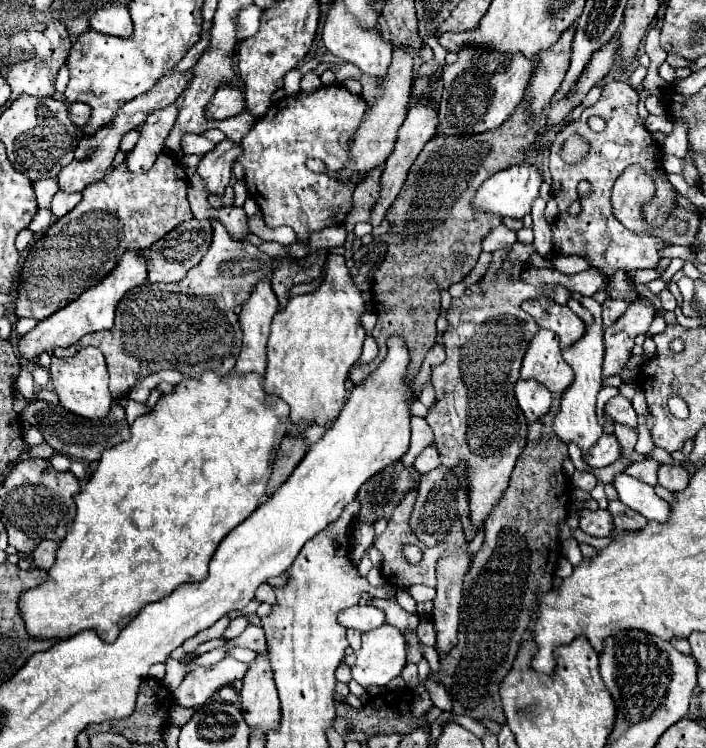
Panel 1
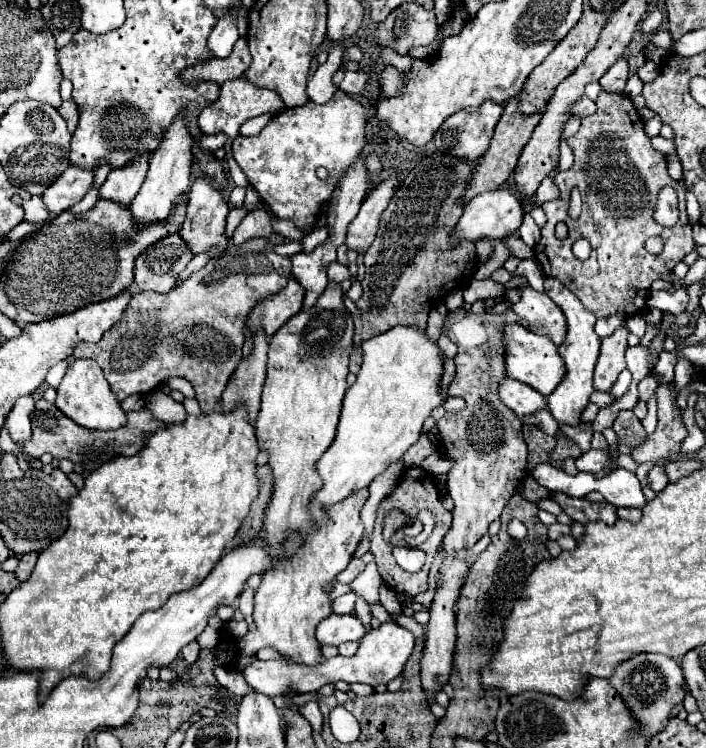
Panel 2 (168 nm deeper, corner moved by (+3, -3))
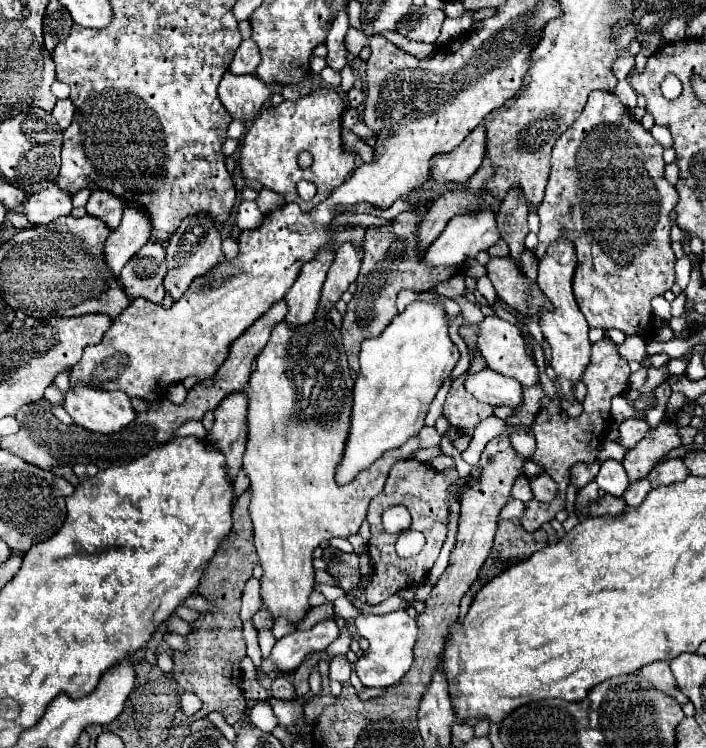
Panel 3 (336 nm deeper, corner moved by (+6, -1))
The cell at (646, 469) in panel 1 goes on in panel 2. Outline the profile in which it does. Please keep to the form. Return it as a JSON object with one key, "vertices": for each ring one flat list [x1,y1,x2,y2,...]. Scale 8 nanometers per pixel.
{"vertices":[[653,467,649,473,647,473,647,485,653,489,653,491,663,491,665,485,667,485,667,475,665,475,665,469,663,467]]}

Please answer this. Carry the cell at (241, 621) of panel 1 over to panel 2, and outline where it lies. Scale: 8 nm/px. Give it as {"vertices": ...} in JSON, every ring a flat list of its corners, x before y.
{"vertices":[[205,627,205,631,199,635,199,645,203,649,211,649,211,647,217,647,219,645,219,631,217,629,211,629,211,627]]}

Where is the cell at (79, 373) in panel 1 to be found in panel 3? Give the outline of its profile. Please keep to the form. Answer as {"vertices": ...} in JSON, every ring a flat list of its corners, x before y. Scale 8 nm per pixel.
{"vertices":[[82,383,64,395,64,409,76,425,100,435,120,431,136,417,128,395,120,391,98,391]]}

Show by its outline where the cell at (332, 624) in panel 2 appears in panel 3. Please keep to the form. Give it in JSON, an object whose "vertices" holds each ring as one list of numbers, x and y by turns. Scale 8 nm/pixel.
{"vertices":[[324,619,316,623,310,631,294,631,290,635,284,635,276,641,270,657,262,659,258,669,264,675,276,675,276,667,280,667,280,671,294,673,310,651,324,651,338,635,340,629,334,619]]}

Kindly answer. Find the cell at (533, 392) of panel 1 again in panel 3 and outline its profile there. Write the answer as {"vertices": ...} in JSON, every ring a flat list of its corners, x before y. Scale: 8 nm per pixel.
{"vertices":[[484,369,480,373,468,373,464,379,466,391,482,403,488,405,508,405,518,407,522,403,522,385,492,369]]}

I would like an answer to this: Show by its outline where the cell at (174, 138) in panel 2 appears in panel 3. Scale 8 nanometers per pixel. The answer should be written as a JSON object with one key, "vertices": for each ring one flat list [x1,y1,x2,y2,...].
{"vertices":[[126,205,120,227,112,231,104,243,106,263,116,279,124,263,128,263,128,259,132,259,132,255,136,255,144,243,148,243,150,229,152,227,146,213,136,205]]}

